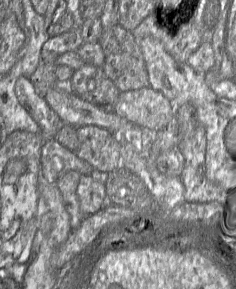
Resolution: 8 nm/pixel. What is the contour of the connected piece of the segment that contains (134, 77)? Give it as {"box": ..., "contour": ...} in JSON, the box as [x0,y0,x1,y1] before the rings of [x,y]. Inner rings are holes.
{"box":[98,25,149,92],"contour":[[[114,25],[102,31],[98,43],[105,56],[102,70],[120,92],[149,87],[144,57],[131,31]]]}

